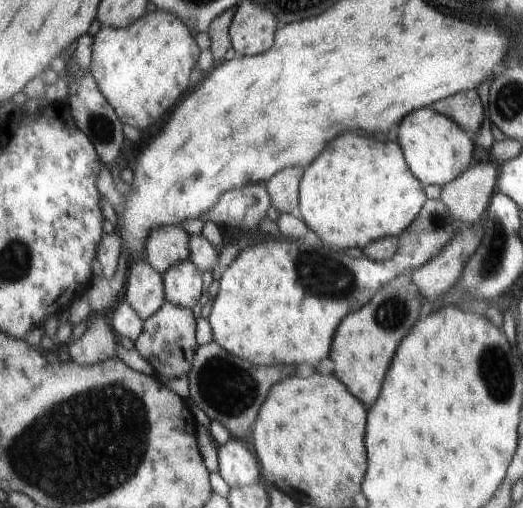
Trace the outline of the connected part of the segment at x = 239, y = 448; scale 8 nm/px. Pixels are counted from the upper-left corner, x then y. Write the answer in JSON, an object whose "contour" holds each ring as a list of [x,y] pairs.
{"contour":[[[233,437],[230,443],[221,446],[219,456],[220,472],[232,488],[261,483],[262,469],[256,455],[242,441],[238,441],[238,438]]]}

